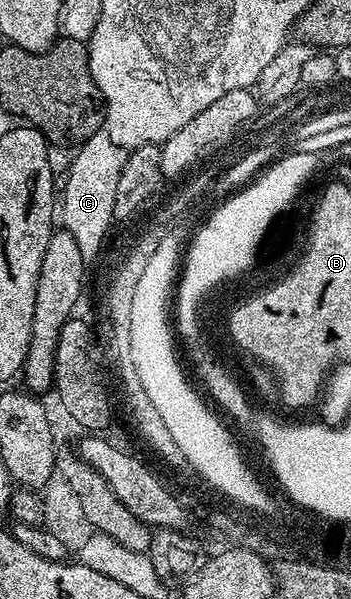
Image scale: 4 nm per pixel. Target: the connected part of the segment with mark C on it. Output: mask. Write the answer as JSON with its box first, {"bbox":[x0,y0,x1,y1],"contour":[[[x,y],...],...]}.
{"bbox":[61,129,127,261],"contour":[[[99,129],[93,137],[80,143],[70,156],[67,176],[61,183],[61,227],[73,233],[73,241],[77,241],[84,261],[98,260],[104,250],[109,233],[107,221],[110,219],[111,202],[115,198],[117,181],[120,180],[127,154],[124,147],[117,145],[106,130]]]}

